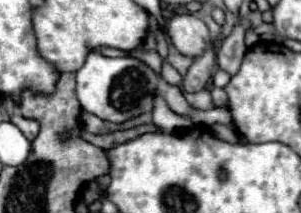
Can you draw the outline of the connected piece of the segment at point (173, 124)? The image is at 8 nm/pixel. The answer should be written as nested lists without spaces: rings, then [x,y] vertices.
[[[156,96],[156,98],[154,98],[152,118],[154,118],[154,124],[156,124],[160,130],[170,132],[170,134],[180,132],[180,130],[188,130],[188,128],[194,126],[190,118],[172,112],[172,110],[168,108],[168,104],[162,100],[162,96]]]

